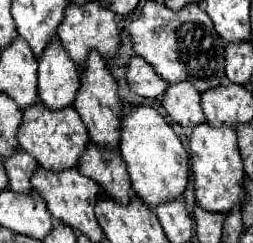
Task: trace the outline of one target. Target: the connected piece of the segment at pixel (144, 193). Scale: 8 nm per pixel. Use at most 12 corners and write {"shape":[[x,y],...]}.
{"shape":[[127,107],[121,157],[151,209],[183,199],[187,153],[153,107]]}

